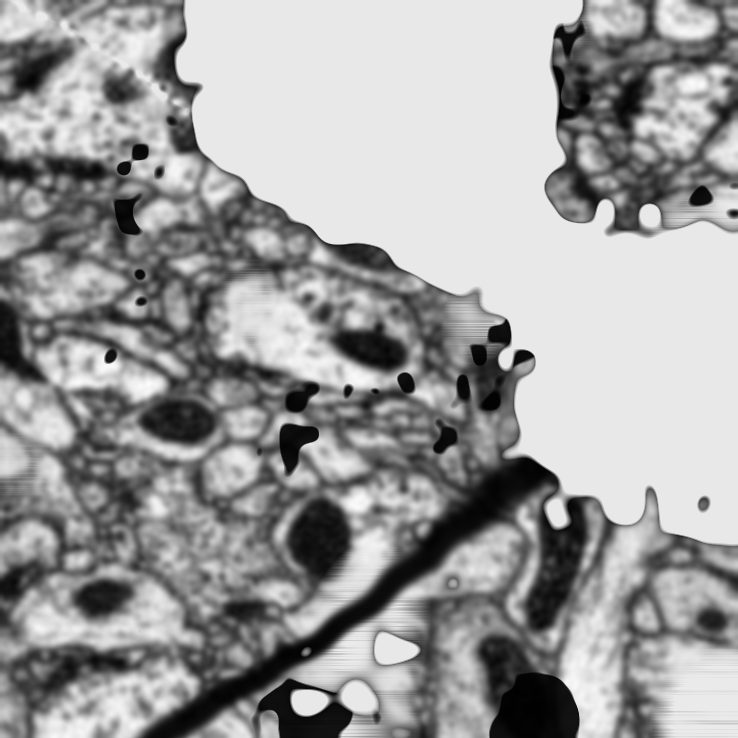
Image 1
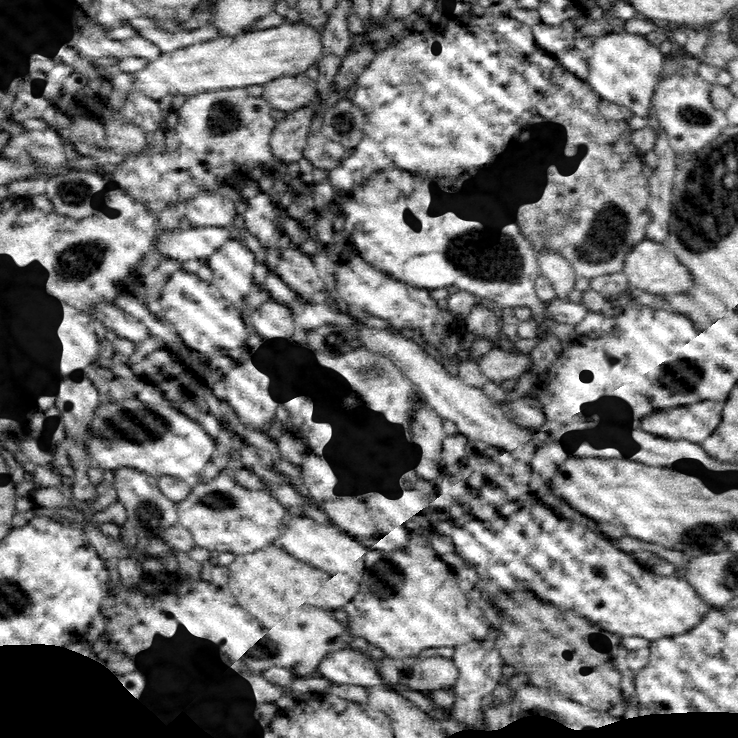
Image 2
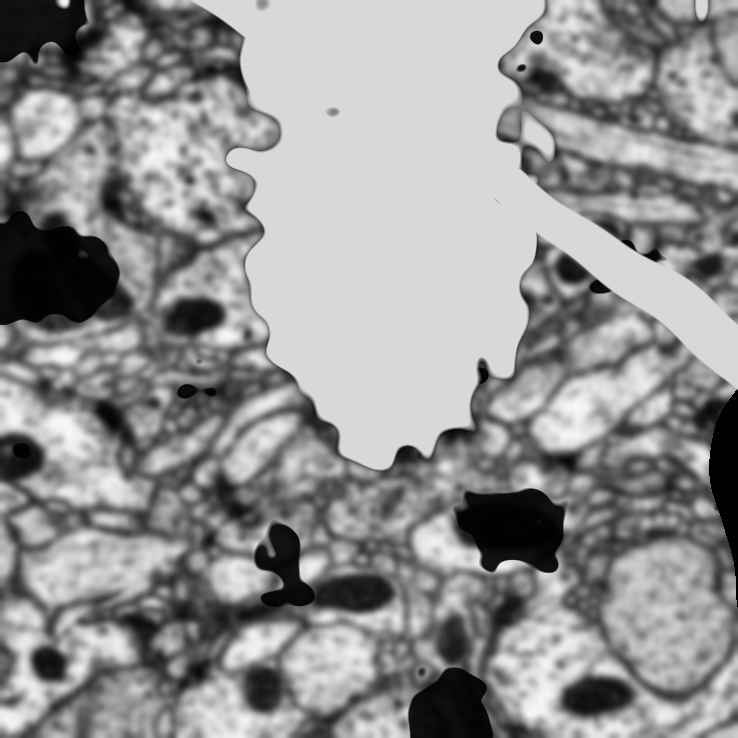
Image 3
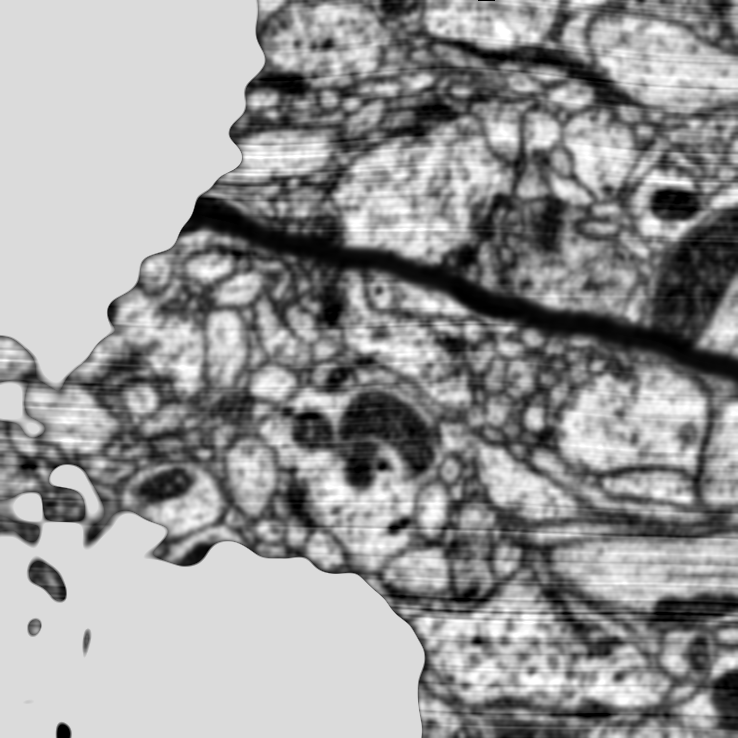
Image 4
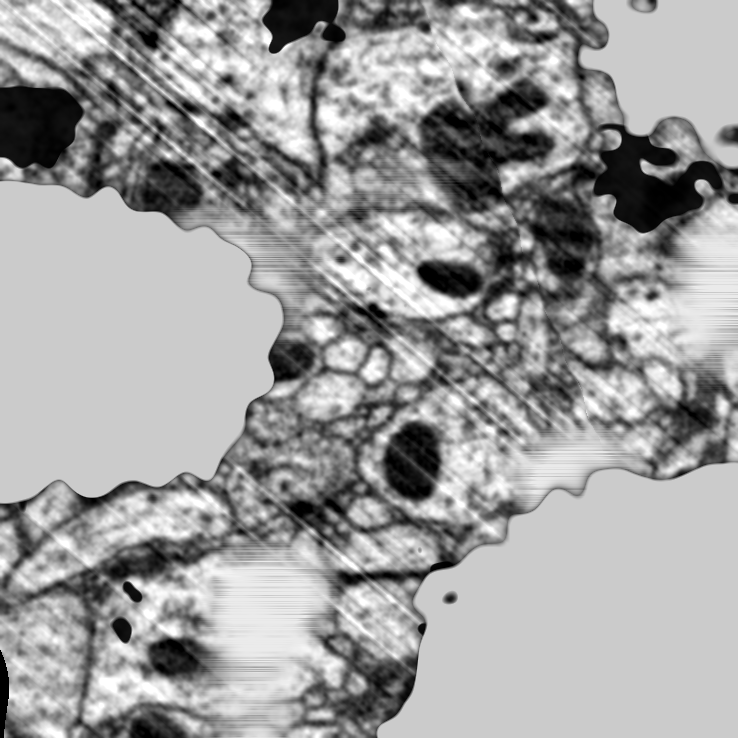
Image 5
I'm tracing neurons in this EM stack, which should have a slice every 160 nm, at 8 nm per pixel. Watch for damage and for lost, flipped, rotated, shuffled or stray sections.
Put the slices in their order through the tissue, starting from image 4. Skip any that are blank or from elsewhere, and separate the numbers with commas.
4, 2, 3, 1, 5

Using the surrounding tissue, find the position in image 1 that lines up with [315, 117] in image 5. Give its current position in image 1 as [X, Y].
[201, 171]

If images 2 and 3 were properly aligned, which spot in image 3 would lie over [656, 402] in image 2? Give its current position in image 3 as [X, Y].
[32, 482]

